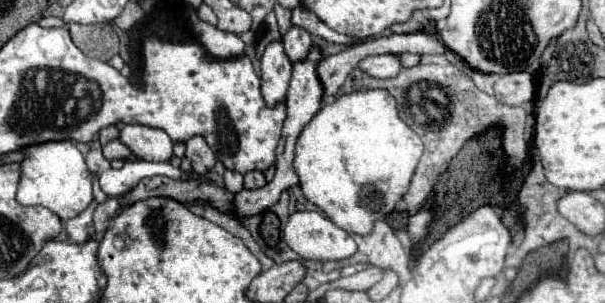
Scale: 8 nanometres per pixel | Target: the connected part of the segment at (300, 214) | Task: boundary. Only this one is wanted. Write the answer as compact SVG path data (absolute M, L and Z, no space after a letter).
M296 211L296 213L292 213L288 223L284 225L284 241L302 259L312 259L312 261L322 261L322 263L324 261L336 261L336 259L348 259L358 249L358 245L354 243L354 237L350 233L336 227L326 215L322 215L318 211Z

